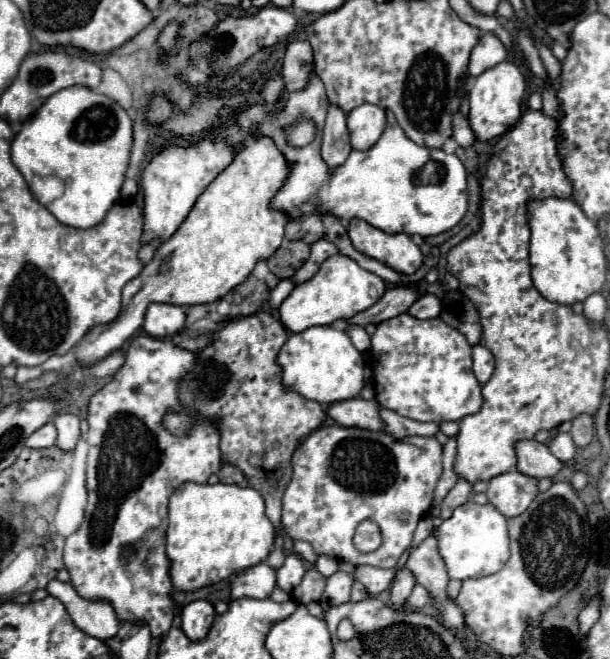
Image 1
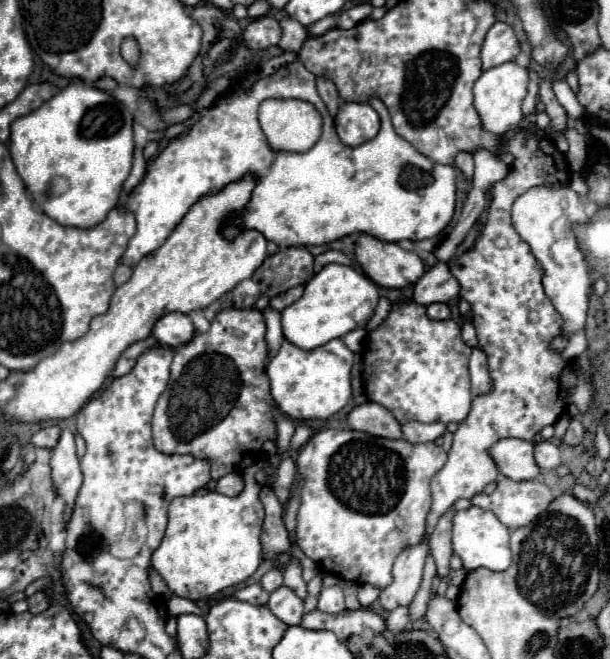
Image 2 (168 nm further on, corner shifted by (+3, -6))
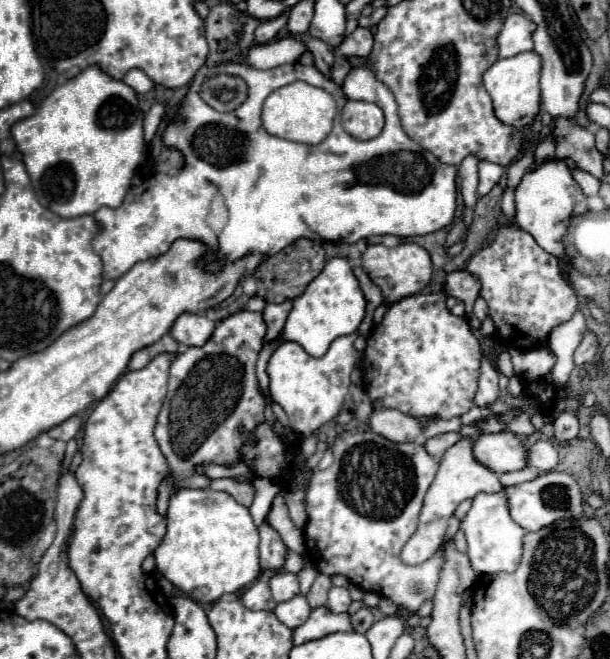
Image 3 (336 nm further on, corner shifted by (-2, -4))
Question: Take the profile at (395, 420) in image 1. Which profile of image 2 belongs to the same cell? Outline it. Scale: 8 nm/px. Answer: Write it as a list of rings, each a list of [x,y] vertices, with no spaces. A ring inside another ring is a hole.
[[[404,423],[402,425],[402,433],[404,439],[410,443],[426,443],[426,441],[434,441],[440,435],[446,433],[446,425],[444,423]]]

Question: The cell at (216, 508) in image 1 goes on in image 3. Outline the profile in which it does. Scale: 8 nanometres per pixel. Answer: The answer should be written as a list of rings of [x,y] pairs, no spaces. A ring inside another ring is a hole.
[[[181,489],[171,495],[167,533],[155,549],[155,565],[177,589],[195,601],[213,603],[223,593],[251,585],[259,573],[259,531],[245,505],[213,489]]]

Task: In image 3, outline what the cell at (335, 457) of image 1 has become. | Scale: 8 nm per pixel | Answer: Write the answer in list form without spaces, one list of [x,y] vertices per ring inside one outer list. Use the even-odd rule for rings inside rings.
[[[343,431],[333,439],[331,451],[335,457],[333,465],[325,471],[315,471],[311,477],[311,491],[307,489],[305,505],[307,515],[311,511],[311,519],[305,525],[305,551],[309,561],[325,575],[345,575],[363,591],[391,597],[399,607],[415,613],[423,601],[435,595],[443,564],[441,548],[422,567],[403,565],[399,553],[405,541],[417,531],[421,499],[435,479],[439,459],[429,455],[421,443],[393,443],[373,431]]]

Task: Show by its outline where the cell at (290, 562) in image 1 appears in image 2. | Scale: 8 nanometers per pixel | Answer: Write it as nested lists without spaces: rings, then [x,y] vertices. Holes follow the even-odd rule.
[[[288,587],[276,589],[270,595],[268,607],[286,625],[300,625],[300,619],[304,615],[304,601],[292,589],[288,589]]]

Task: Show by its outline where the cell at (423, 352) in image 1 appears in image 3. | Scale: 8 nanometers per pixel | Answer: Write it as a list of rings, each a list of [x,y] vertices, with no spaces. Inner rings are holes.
[[[417,293],[395,301],[383,321],[373,329],[363,353],[363,387],[373,407],[393,407],[415,419],[451,419],[465,415],[475,403],[481,345],[463,317],[455,317],[445,307],[445,293]]]

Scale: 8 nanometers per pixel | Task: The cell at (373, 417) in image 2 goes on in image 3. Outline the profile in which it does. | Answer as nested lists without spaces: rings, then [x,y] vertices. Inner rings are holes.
[[[373,409],[369,417],[369,429],[389,441],[405,443],[417,441],[423,425],[419,419],[409,417],[397,409]]]

